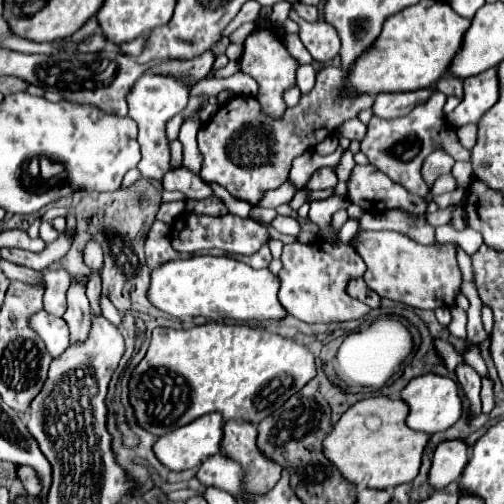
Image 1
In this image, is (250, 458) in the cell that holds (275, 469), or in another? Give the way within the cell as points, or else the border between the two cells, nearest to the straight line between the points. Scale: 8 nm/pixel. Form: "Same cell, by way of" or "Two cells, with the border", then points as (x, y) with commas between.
Same cell, by way of (262, 462)

